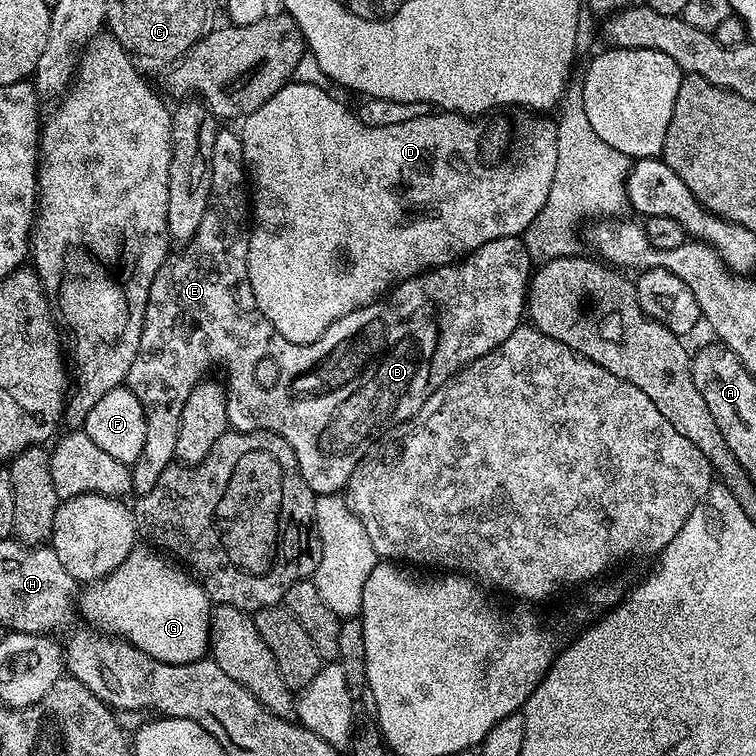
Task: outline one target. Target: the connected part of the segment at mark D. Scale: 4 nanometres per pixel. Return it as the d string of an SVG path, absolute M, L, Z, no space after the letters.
M289 82L285 84L282 90L278 90L278 94L274 94L274 98L270 98L270 102L258 106L258 110L254 110L254 114L245 116L242 127L239 129L244 166L247 175L250 177L250 231L248 233L248 277L250 278L250 286L254 290L257 309L265 315L270 325L274 326L282 338L298 344L309 344L316 339L322 338L322 334L326 334L328 327L334 322L338 322L338 318L346 318L346 314L354 314L354 310L375 305L381 297L391 292L396 285L401 284L404 280L414 278L420 275L421 272L442 268L446 264L457 263L461 258L469 256L474 250L486 246L486 242L494 242L498 238L520 236L527 233L528 227L538 218L542 206L546 206L546 198L550 198L550 182L554 182L554 166L558 166L555 123L551 119L548 121L548 118L541 118L539 115L529 114L524 110L516 110L511 114L492 114L487 118L469 118L458 116L455 112L437 111L432 114L436 116L416 116L413 120L400 120L397 124L363 124L342 101L335 100L328 91L327 87L319 88L309 83Z

